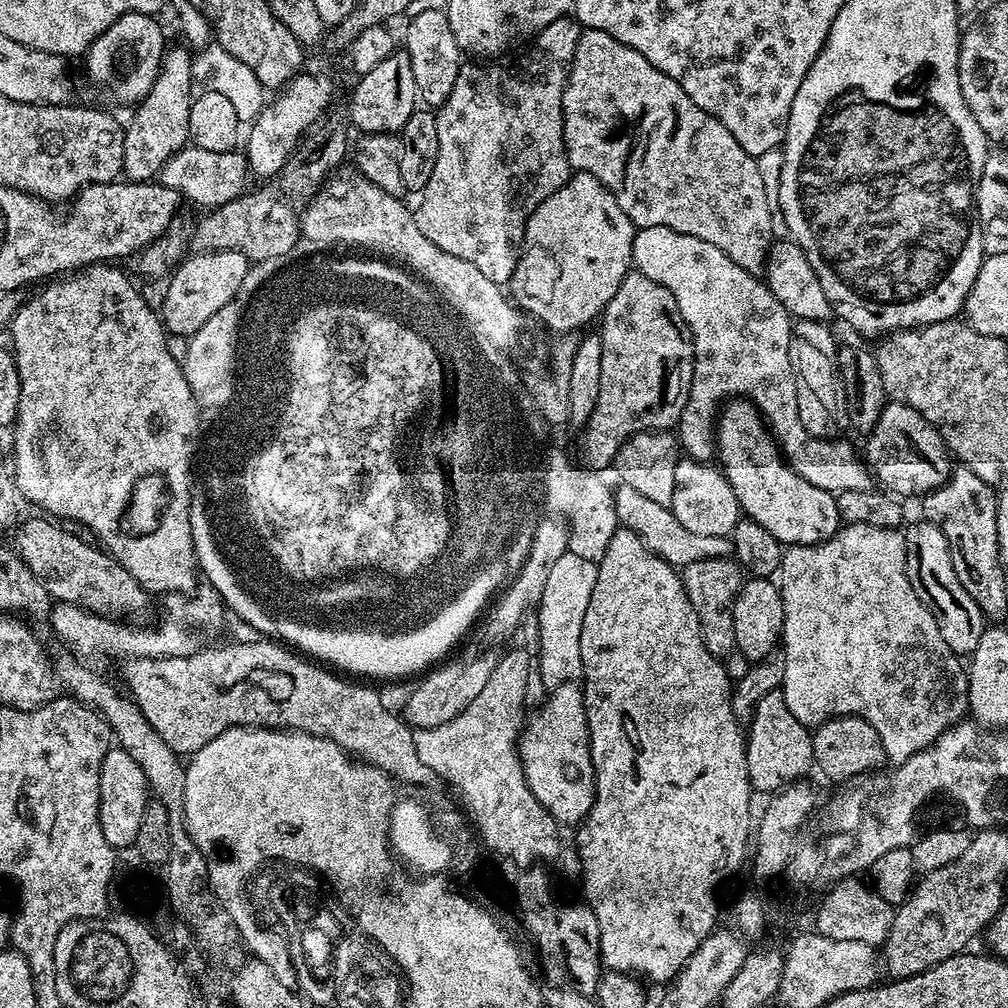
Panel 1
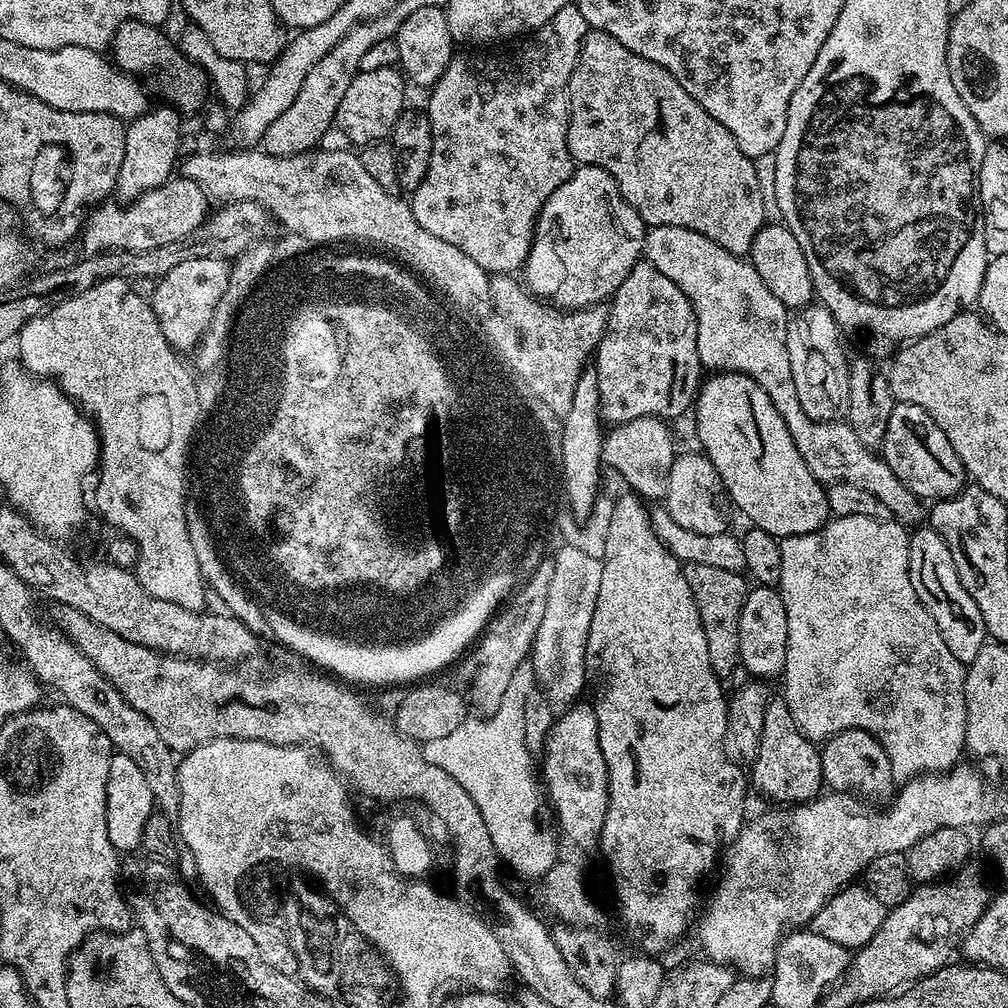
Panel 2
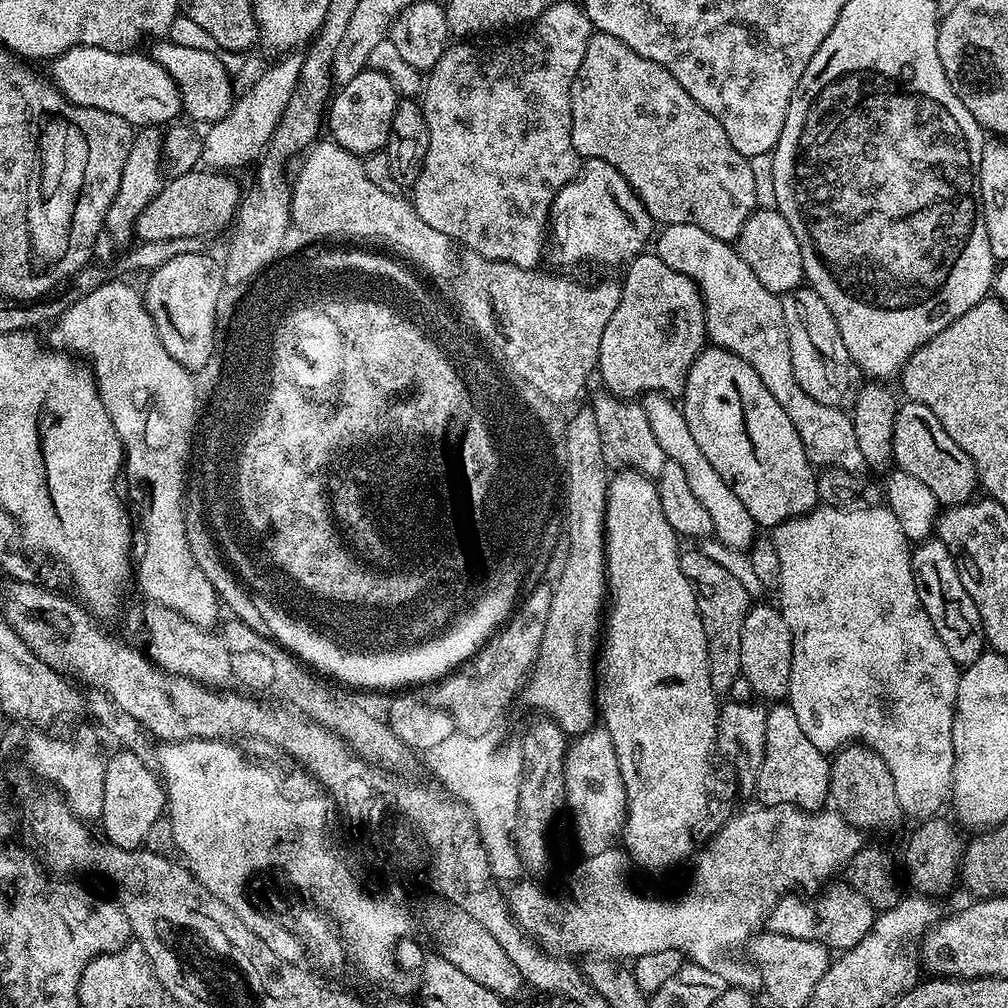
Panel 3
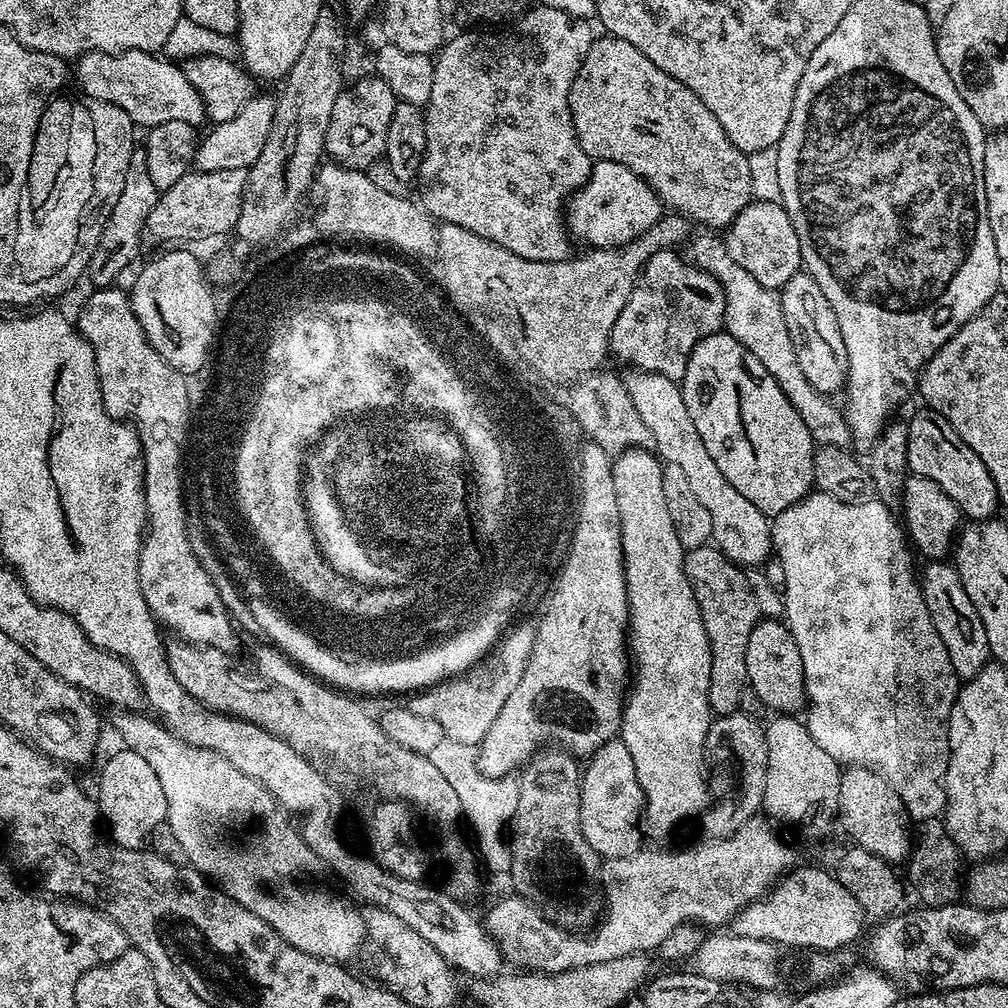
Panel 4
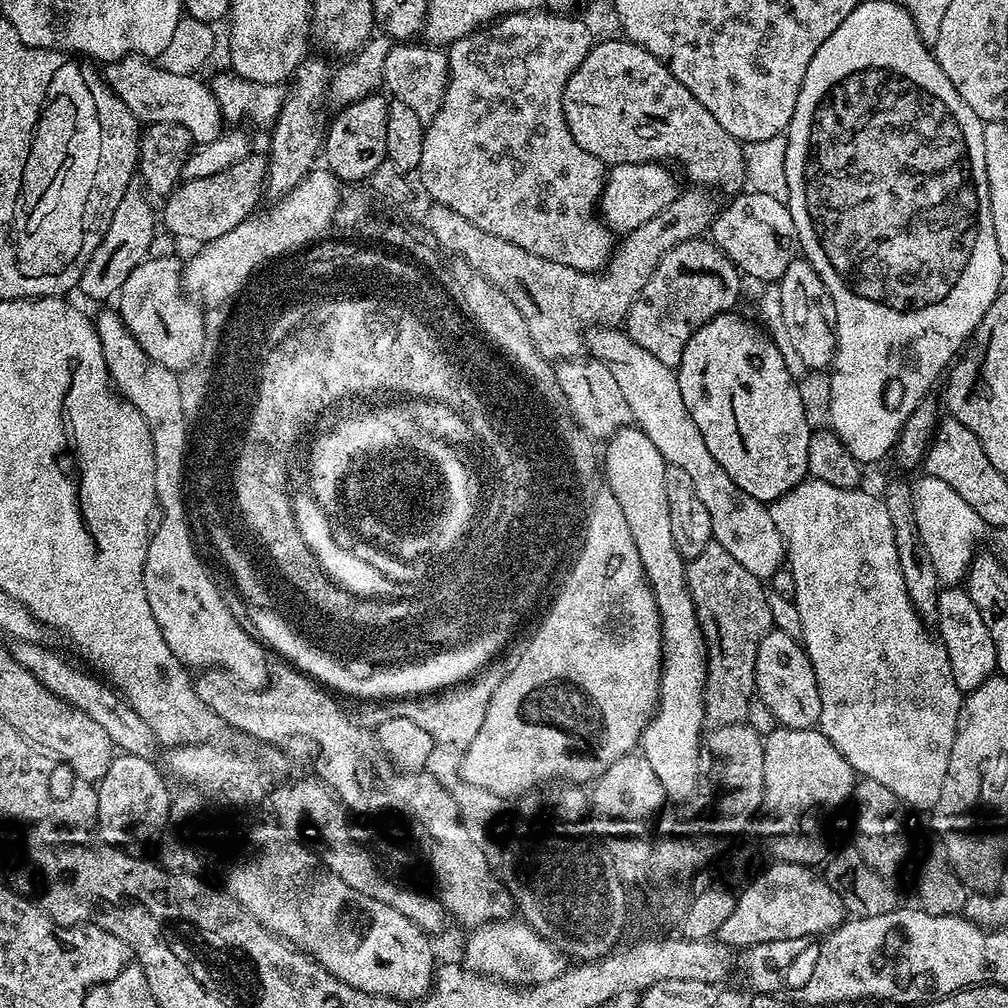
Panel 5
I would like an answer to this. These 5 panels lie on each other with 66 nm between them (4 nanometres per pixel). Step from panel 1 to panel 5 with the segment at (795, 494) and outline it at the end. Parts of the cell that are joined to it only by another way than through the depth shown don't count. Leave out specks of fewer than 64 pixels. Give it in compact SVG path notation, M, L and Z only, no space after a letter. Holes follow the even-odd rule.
M732 310L723 312L720 316L703 324L686 342L675 374L678 378L678 386L682 390L682 402L686 402L686 410L690 414L690 418L694 418L694 426L698 426L698 430L702 430L702 439L706 441L706 447L710 449L710 454L714 454L714 462L718 462L718 466L722 466L722 470L726 470L726 474L730 474L732 481L742 490L746 490L746 494L750 494L750 498L771 502L777 500L779 496L786 495L791 488L808 476L808 447L814 428L813 425L808 425L808 412L804 409L803 398L800 397L801 385L793 380L786 370L786 362L782 358L782 354L759 327L756 329L750 321L743 320L742 317L735 316L736 314Z

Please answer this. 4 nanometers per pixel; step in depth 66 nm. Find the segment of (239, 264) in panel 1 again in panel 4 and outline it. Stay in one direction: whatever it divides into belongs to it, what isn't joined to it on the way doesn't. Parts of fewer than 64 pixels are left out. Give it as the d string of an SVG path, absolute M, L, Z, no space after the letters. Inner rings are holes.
M176 246L173 252L164 252L156 256L136 276L136 281L130 287L132 309L154 350L162 354L169 363L196 366L199 360L209 363L210 353L214 348L214 341L218 336L218 311L215 306L213 290L205 287L202 278L206 275L205 265L192 252L183 252L183 247Z

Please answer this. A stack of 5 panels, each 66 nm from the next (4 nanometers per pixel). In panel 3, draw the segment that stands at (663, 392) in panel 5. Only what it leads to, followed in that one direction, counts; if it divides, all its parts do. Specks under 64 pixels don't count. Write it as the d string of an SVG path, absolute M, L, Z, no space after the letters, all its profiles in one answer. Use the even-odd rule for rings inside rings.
M662 392L647 393L643 397L642 407L646 418L650 418L650 428L654 430L654 438L658 438L658 446L662 446L668 459L678 462L678 466L686 470L686 482L690 482L690 490L710 514L715 539L731 548L751 548L752 543L758 539L758 526L754 518L750 518L750 510L742 506L738 494L734 494L734 490L722 482L722 474L718 474L718 470L706 462L706 454L698 450L698 442L694 442L694 434L690 434L690 426L686 426L683 407L673 397Z

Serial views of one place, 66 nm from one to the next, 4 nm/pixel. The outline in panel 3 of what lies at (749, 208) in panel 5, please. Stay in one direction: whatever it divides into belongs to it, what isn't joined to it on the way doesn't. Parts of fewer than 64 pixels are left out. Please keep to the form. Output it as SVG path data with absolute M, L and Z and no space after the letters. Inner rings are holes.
M760 206L750 214L750 218L742 226L740 235L734 241L736 253L754 270L758 282L766 286L766 290L783 294L793 292L805 283L802 250L798 246L798 238L794 238L794 230L790 230L790 222L782 218L782 214L772 206Z

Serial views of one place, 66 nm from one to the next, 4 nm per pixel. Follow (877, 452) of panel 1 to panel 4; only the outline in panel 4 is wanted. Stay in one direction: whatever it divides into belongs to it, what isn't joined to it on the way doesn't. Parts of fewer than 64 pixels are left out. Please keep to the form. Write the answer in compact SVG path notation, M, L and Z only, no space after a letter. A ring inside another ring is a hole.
M921 407L921 412L912 416L912 421L907 421L908 429L908 471L914 476L925 476L938 486L942 486L944 493L960 507L965 517L973 520L987 520L995 517L998 511L998 499L994 478L990 478L990 470L974 454L956 433L954 426L940 412L931 407Z

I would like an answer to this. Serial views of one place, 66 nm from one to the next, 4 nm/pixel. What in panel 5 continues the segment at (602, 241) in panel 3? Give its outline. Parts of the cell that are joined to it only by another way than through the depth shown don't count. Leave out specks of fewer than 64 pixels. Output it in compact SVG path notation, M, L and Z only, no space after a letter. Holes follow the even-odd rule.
M660 162L650 164L614 164L607 169L604 192L598 205L602 219L613 233L627 234L642 222L650 222L658 210L666 210L678 195L676 180L672 172Z

